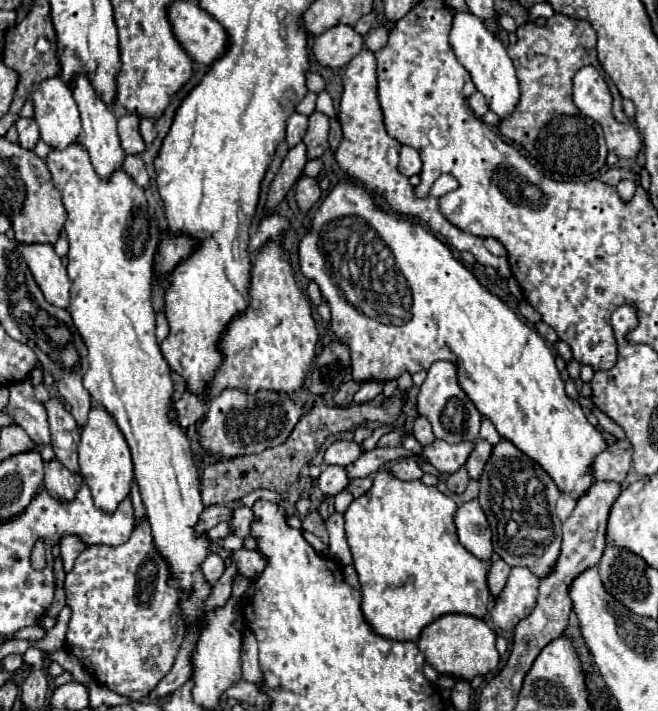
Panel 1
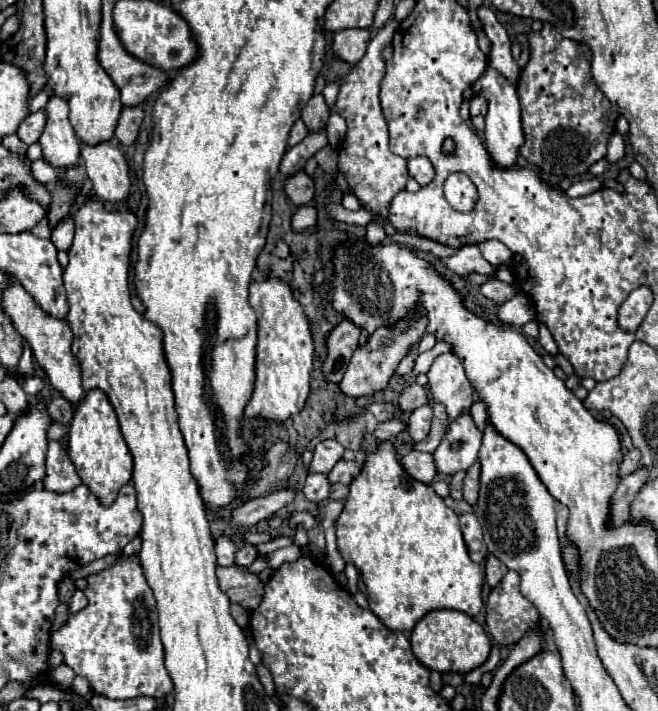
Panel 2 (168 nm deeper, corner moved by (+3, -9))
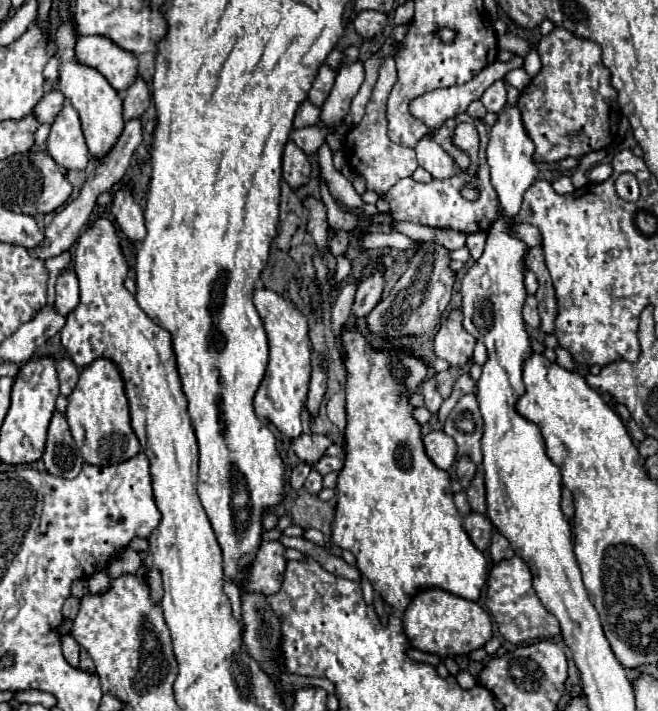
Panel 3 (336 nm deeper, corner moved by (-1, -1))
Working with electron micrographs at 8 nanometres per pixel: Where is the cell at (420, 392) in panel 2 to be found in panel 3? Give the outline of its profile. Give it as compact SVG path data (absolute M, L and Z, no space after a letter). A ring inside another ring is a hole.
M436 372L436 374L434 374L434 380L436 380L436 388L438 388L440 396L442 396L442 398L448 398L448 394L450 394L450 390L452 390L452 386L454 386L452 374L450 374L450 372Z

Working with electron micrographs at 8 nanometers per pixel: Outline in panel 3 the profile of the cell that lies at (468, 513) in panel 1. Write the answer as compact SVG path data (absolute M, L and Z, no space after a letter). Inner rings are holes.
M470 512L468 516L464 516L464 530L480 552L484 552L490 546L490 538L494 534L494 528L490 526L490 520L484 514Z

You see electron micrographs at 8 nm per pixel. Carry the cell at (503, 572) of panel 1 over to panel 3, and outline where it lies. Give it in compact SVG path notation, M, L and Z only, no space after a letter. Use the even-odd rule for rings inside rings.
M498 532L492 536L490 556L492 556L494 562L500 562L500 560L506 560L506 558L512 558L514 556L514 550L510 548L510 542L502 534L498 534Z

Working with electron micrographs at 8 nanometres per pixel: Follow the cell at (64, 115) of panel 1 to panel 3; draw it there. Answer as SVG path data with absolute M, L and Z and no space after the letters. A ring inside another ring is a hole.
M66 100L62 112L56 116L50 136L46 140L48 154L64 168L64 170L82 170L90 158L88 146L84 142L84 134L80 128L78 112Z

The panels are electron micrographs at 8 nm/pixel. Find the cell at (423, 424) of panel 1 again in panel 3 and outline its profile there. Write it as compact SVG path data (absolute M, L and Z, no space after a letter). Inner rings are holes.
M428 380L428 382L422 384L422 394L424 394L424 406L426 406L432 414L436 414L438 408L440 408L440 404L442 404L442 396L438 394L438 390L436 390L436 386L434 386L434 380Z

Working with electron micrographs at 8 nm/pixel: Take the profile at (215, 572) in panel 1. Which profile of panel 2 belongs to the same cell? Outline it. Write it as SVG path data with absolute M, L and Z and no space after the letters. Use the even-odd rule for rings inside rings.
M230 566L230 568L218 568L218 584L220 590L228 594L230 602L242 602L244 596L248 598L250 594L250 608L246 610L256 610L262 602L262 594L264 594L264 582L260 580L258 574L250 572L248 568L242 566Z

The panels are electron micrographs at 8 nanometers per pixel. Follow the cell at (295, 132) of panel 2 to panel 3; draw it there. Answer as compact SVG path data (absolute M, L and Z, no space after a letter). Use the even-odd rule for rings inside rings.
M304 100L296 112L296 118L294 118L294 128L306 128L306 126L312 126L316 124L320 118L320 108L314 106L310 100Z

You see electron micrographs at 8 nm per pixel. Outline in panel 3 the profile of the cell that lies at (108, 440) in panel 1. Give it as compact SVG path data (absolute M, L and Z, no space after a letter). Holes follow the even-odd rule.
M100 358L82 370L76 388L68 398L66 420L86 464L94 466L120 464L134 458L140 452L138 438L130 426L124 384L120 380L118 368L106 358Z

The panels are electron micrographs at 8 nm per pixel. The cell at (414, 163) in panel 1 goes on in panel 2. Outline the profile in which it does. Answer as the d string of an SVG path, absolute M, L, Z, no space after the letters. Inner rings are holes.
M416 156L416 158L410 158L408 160L408 172L410 176L420 184L420 186L426 186L428 182L434 180L434 166L432 162L426 158L426 156Z

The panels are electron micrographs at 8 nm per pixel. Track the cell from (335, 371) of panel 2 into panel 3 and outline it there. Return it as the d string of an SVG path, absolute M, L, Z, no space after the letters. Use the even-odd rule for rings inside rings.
M374 272L370 278L366 278L356 290L356 298L352 304L352 316L366 318L372 312L372 308L378 304L382 288L384 288L384 272Z

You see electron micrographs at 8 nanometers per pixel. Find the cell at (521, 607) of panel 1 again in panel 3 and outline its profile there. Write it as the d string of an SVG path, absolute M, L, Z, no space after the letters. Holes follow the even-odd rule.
M518 556L494 564L494 568L488 576L486 606L490 610L490 616L496 620L498 630L504 636L504 640L508 640L512 644L520 644L526 640L544 640L544 638L552 638L552 636L560 634L558 620L540 604L540 600L532 588L530 568Z

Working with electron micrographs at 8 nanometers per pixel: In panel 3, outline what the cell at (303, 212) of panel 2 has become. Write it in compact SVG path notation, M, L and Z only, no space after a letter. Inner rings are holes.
M324 144L320 150L318 150L318 158L320 158L320 174L322 174L322 180L326 182L330 194L334 200L350 206L350 208L358 208L358 206L364 206L362 198L354 192L352 188L352 182L346 180L332 164L332 150L328 148L328 144Z

